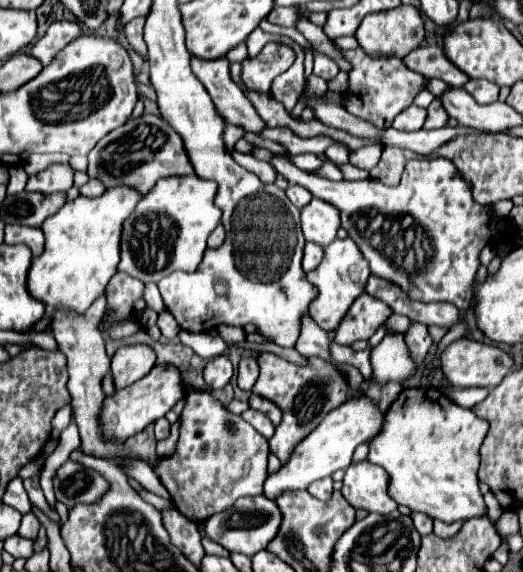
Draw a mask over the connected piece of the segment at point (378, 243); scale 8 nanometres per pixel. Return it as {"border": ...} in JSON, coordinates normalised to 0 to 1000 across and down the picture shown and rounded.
{"border":[[[524,273],[520,290],[554,322],[581,325],[585,332],[597,336],[597,343],[623,350],[650,367],[654,399],[669,409],[669,416],[685,427],[696,451],[707,458],[711,479],[761,497],[792,524],[849,524],[880,542],[899,538],[902,497],[910,472],[918,465],[914,444],[929,427],[941,423],[941,416],[948,416],[945,388],[952,385],[937,378],[933,371],[937,360],[918,360],[906,353],[895,322],[883,315],[883,308],[876,304],[860,280],[853,276],[784,280],[757,329],[738,329],[730,318],[715,315],[635,318],[623,311],[608,311],[593,301],[566,294],[547,273]]]}

